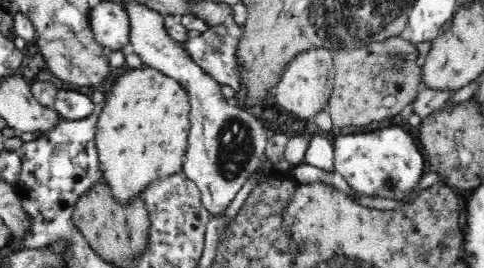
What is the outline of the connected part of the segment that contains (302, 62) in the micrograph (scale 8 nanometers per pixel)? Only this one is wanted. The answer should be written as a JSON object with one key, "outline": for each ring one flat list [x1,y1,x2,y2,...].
{"outline":[[327,48,301,50,283,67,277,84,272,88,276,104,301,118,313,118,316,112,325,110,334,83,333,52]]}

